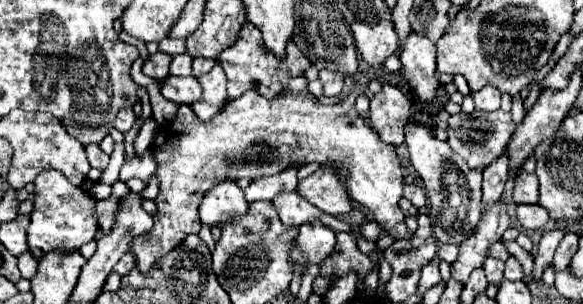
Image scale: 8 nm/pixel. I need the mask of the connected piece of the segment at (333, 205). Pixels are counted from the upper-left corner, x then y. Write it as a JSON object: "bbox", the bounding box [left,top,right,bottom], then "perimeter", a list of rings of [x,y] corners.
{"bbox":[296,167,350,215],"perimeter":[[[320,167],[314,175],[300,179],[296,193],[304,197],[308,203],[318,207],[320,211],[328,215],[342,215],[348,213],[350,201],[344,183],[338,179],[336,169],[330,167]]]}

